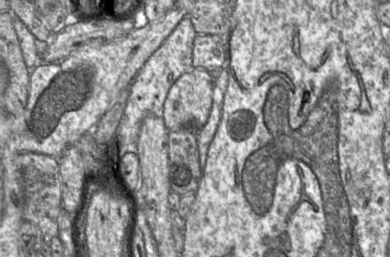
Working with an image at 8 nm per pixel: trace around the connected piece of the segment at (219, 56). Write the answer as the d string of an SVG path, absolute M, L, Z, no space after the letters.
M197 34L193 42L194 68L220 70L226 60L228 35Z

